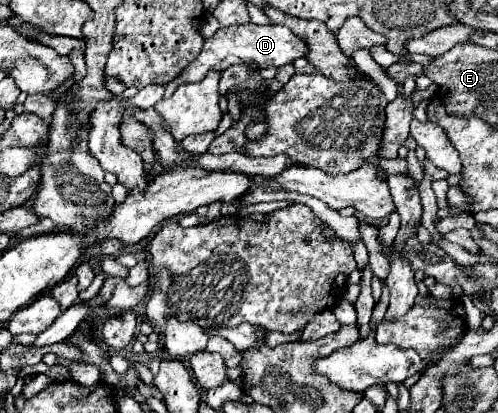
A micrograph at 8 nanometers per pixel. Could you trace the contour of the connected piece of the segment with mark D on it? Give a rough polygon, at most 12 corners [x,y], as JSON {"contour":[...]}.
{"contour":[[255,23],[205,39],[165,97],[207,71],[281,67],[307,53],[291,29]]}

